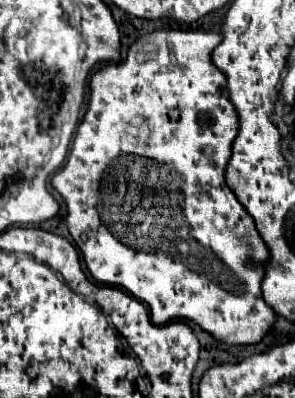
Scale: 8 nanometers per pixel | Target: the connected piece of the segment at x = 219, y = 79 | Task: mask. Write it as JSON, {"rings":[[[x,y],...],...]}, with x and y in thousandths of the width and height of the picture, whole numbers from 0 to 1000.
{"rings":[[[529,78],[508,88],[481,88],[441,118],[434,143],[414,158],[393,158],[393,163],[366,158],[339,178],[325,178],[305,204],[298,274],[292,274],[278,309],[264,314],[264,329],[258,329],[258,344],[251,344],[251,359],[231,389],[231,410],[176,445],[176,465],[224,500],[231,580],[251,595],[258,616],[271,621],[292,671],[305,676],[312,696],[325,696],[325,706],[359,711],[359,716],[420,721],[461,751],[488,756],[508,771],[508,791],[529,817],[556,817],[583,802],[644,802],[759,862],[854,867],[895,847],[895,837],[922,822],[936,791],[895,761],[888,736],[881,736],[881,706],[895,691],[881,666],[908,651],[908,626],[888,595],[875,590],[854,545],[814,515],[786,475],[759,460],[759,430],[773,415],[786,349],[807,339],[807,299],[800,299],[800,279],[786,259],[773,259],[759,183],[712,148],[739,108],[746,108],[746,83],[719,83],[719,78],[692,78],[692,83],[685,78]]]}

